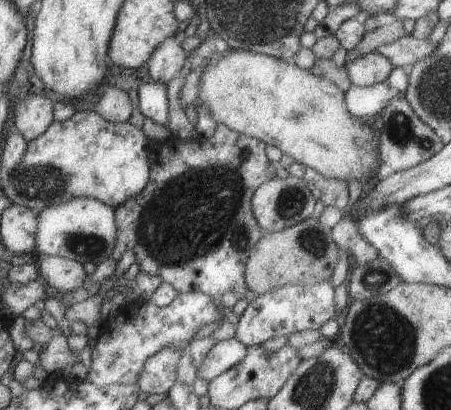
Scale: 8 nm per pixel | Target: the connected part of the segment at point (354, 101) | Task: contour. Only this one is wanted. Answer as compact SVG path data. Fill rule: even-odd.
M393 66L389 77L370 86L351 86L345 95L345 109L351 117L371 122L395 97L404 97L408 85L408 69Z

